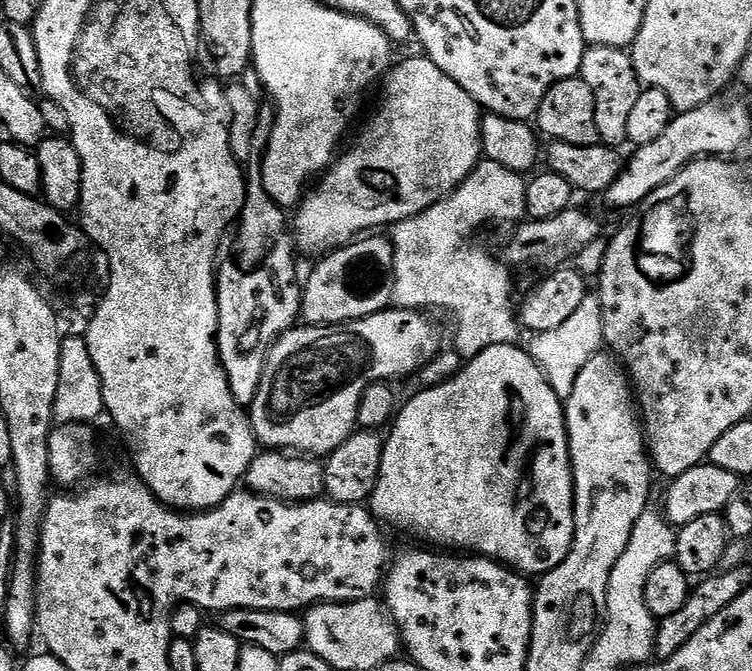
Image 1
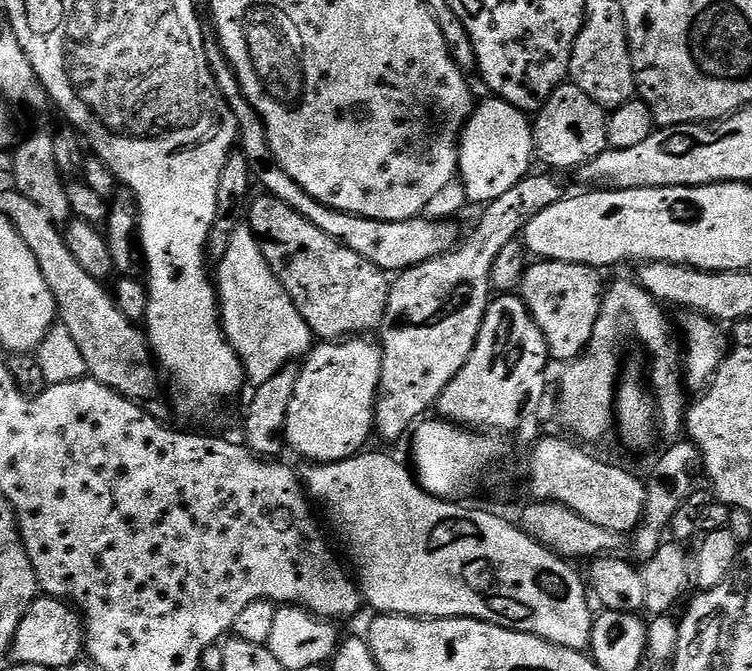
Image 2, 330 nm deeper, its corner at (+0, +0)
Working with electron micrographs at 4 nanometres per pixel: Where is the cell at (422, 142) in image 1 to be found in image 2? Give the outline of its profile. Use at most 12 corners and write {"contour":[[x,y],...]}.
{"contour":[[477,103],[460,134],[459,179],[487,206],[534,164],[529,117]]}

